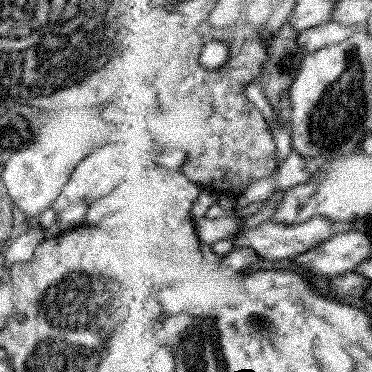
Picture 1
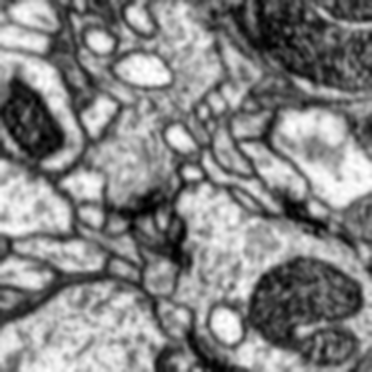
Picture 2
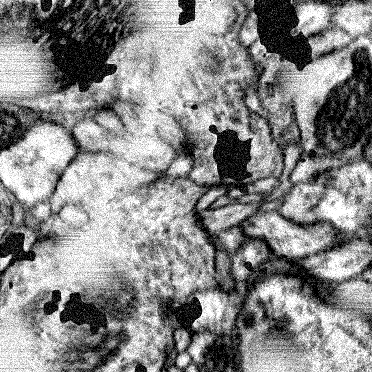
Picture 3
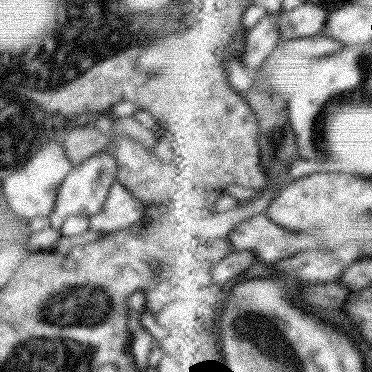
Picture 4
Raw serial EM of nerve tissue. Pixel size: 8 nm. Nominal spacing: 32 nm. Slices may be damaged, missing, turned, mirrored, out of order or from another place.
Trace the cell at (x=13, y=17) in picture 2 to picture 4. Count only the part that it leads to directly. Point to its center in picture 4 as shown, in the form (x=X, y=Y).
(x=307, y=21)

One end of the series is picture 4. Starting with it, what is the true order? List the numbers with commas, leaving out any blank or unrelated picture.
4, 3, 1, 2

